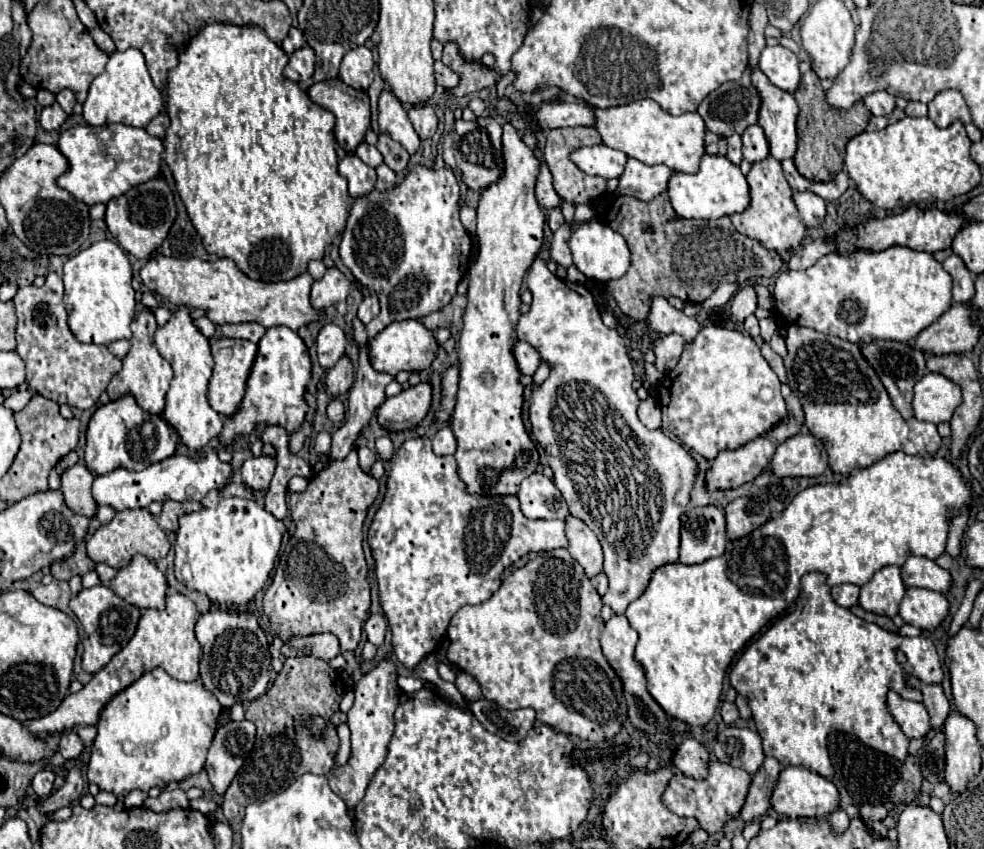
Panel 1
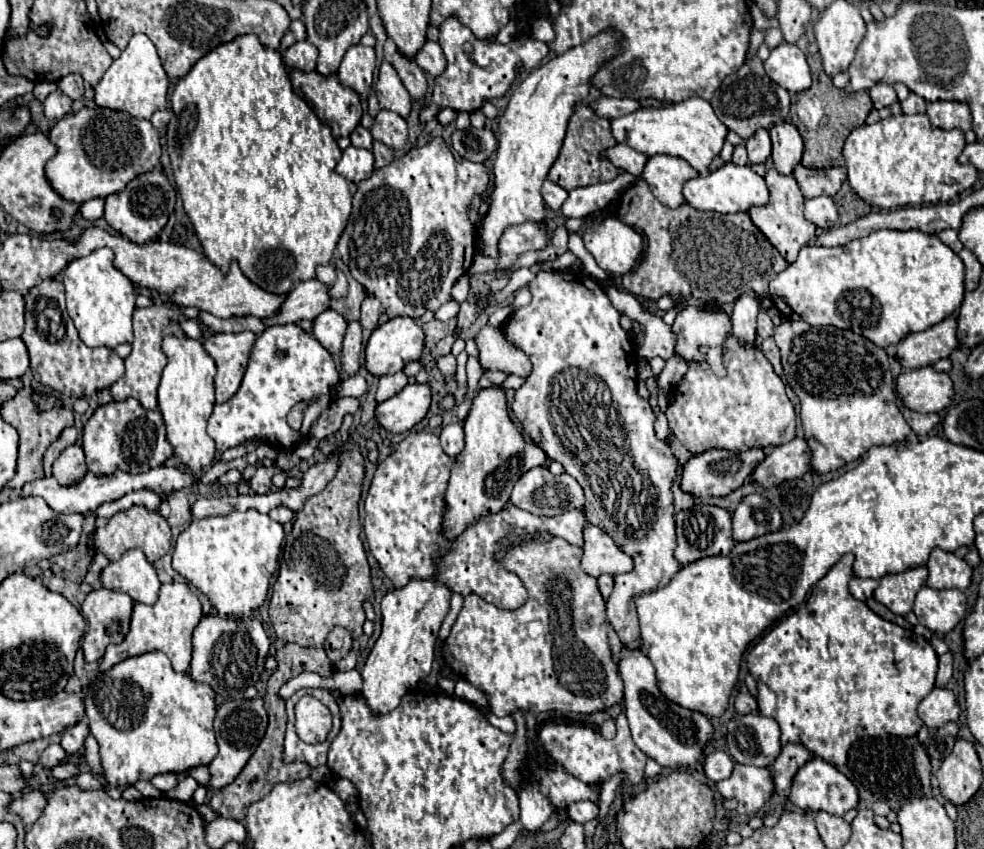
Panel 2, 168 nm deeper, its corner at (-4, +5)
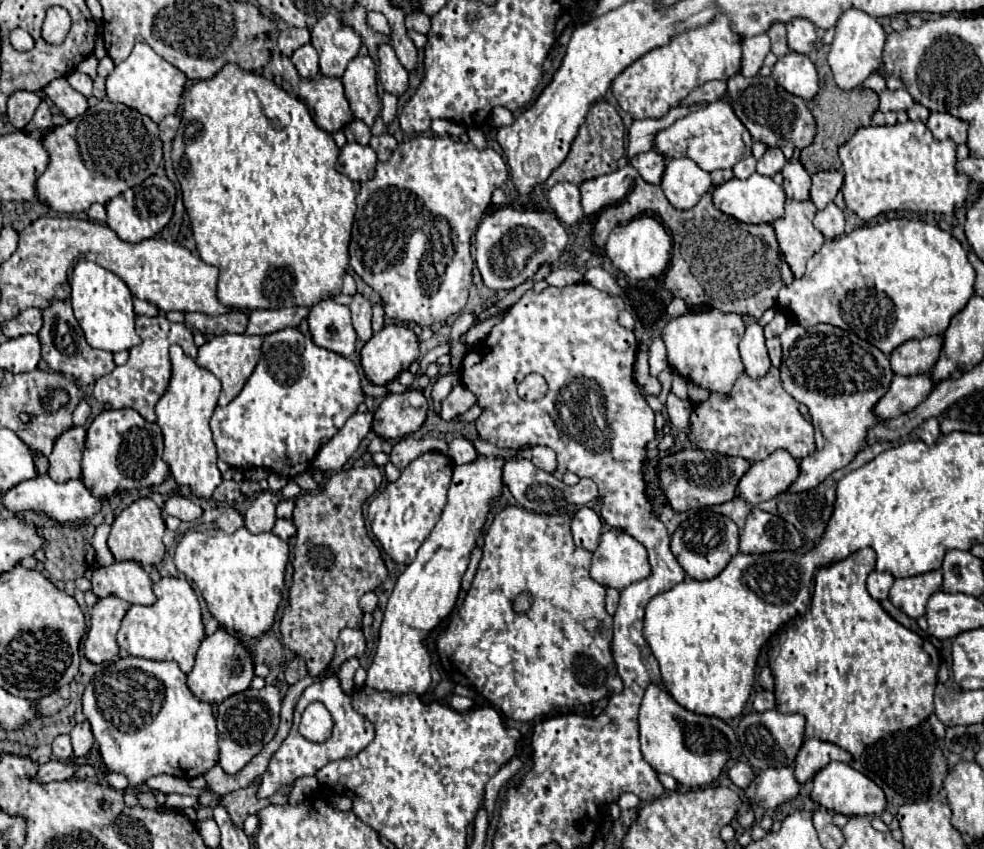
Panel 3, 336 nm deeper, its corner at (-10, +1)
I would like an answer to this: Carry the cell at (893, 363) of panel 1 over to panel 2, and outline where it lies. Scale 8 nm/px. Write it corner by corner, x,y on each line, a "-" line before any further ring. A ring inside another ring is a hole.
901,407
901,413
905,417
905,421
909,423
909,427
917,433
917,435
927,435
937,423
941,421
937,413
920,413
917,411
909,411
905,407

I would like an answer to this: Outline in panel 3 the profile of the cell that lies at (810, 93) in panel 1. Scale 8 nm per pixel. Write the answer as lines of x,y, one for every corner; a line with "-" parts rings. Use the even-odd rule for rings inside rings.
821,45
817,55
815,55
815,67
821,79
821,87
819,93
813,99
815,105
815,125
817,125
817,133
815,139
811,143
811,147
805,147
801,151
801,163
807,169
807,173
817,173
817,171
831,171
831,169
841,169
839,157
837,157
837,149
847,143
853,133
861,127
867,127
871,121
871,115
877,111
879,107
879,97
875,91
871,89
851,89
851,91
843,91
833,83
833,73
829,71
827,65
827,53
829,53
829,45

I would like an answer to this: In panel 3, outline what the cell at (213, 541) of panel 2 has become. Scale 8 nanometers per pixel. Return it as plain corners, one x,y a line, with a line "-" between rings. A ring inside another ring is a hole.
247,527
235,533
221,529
187,531
175,551
175,567
197,585
221,627
247,637
259,637
271,629
285,587
287,561
287,541
271,531
255,535

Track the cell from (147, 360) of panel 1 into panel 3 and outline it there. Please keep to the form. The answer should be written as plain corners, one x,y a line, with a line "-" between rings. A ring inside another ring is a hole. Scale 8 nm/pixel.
139,315
135,319
135,327
137,331
141,331
141,339
143,343
139,347
133,347
129,351
129,361
121,367
115,367
115,371
111,373
111,391
115,397
105,397
105,377
101,377
95,383
93,395
97,397
97,401
101,403
111,403
113,409
125,409
131,407
137,413
141,413
147,421
155,421
155,403
161,399
161,395
165,393
165,387
169,383
169,375
171,375
171,361
169,361
169,347
173,343
181,345
183,351
189,357
197,355
197,347
191,341
191,329
183,323
173,323
169,321
165,315
157,315
157,317
145,317

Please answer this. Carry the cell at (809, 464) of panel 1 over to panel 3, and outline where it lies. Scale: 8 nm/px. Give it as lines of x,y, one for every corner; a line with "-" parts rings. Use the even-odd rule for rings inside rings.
785,449
771,453
767,459
757,461
743,475
737,491
751,505
769,501
787,491
799,477
799,461

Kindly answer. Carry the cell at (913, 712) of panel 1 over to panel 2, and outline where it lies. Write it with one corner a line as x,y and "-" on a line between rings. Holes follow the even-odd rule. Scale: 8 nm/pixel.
935,687
919,705
919,717
929,729
937,729
949,721
957,721
961,707
957,695
947,687

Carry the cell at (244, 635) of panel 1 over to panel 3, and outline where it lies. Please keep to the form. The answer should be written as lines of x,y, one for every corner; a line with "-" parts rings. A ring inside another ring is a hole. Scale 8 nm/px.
217,629
213,635
207,635
201,641
197,657
195,657
195,665
187,681
189,681
189,689
193,691
197,699
209,701
209,703
221,703
227,697
249,689
255,677
253,671
255,671
255,661
249,649
245,647
245,643
233,637
231,633
227,633
225,629

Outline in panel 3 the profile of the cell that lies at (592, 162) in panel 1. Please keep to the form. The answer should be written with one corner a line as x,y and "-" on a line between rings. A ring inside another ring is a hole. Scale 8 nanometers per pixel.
645,151
645,153
637,153
631,159
633,167
637,169
637,173
647,181
647,183
659,183
663,169
665,169
665,159
655,153
655,151

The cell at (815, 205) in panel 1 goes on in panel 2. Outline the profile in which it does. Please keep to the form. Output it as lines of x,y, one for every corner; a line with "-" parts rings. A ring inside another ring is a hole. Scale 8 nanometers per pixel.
817,197
805,201
805,219
815,223
819,229
831,229
837,223
839,213
831,197

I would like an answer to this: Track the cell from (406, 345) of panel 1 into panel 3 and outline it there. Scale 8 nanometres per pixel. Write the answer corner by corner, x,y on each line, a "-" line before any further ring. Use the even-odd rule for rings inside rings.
387,325
379,333
373,333
369,343
361,349
361,367
365,371
365,377
375,385
387,385
393,381
403,367
409,367
419,357
419,339
417,335
405,327
405,325

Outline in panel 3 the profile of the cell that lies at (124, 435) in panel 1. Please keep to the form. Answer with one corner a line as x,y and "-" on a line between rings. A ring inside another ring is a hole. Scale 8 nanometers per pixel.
109,409
93,419
87,429
81,473
93,495
113,495
113,491
161,485
167,475
169,465
163,461
163,433
157,423
145,421
135,409

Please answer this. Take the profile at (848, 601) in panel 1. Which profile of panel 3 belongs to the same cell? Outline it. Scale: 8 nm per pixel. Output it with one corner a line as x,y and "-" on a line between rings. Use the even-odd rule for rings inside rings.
873,571
873,573
867,577
867,591
869,591
869,595
871,595
875,601
883,601
883,599
887,599
889,587
893,585
893,581
895,581
895,579
893,579
891,575

